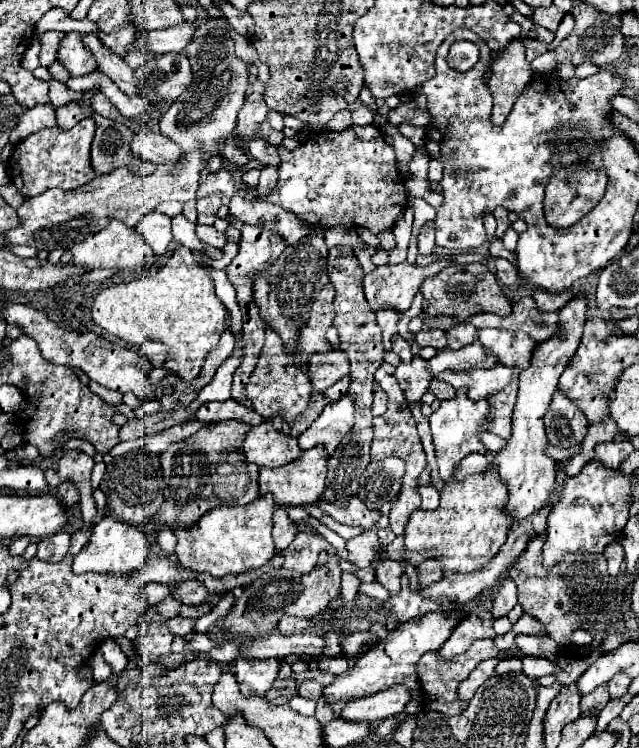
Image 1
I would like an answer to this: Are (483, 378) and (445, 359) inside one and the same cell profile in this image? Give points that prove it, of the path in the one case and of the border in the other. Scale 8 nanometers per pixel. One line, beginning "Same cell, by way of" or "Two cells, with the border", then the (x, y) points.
Two cells, with the border (437, 378), (440, 373), (447, 370), (464, 372), (468, 369), (493, 369), (500, 364)

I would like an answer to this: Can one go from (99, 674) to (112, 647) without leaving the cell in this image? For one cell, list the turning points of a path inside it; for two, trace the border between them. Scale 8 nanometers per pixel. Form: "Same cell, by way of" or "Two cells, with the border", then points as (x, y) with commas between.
Two cells, with the border (99, 650), (104, 654), (104, 659), (106, 660), (106, 663), (109, 663), (109, 666), (112, 666), (114, 674)

